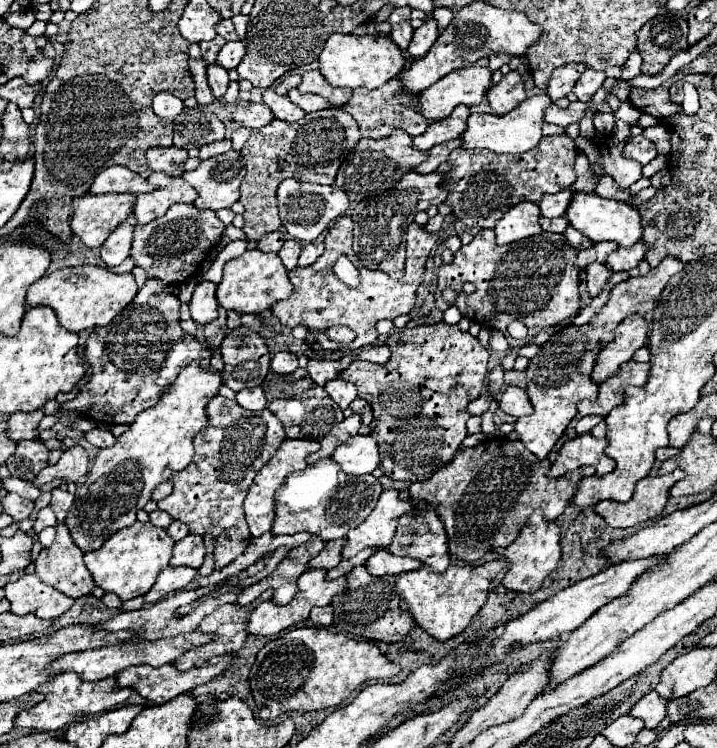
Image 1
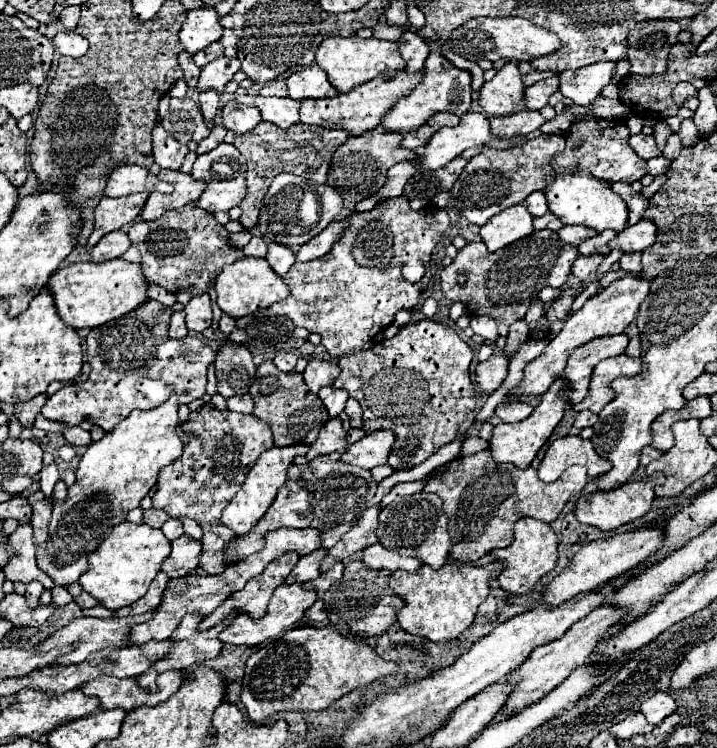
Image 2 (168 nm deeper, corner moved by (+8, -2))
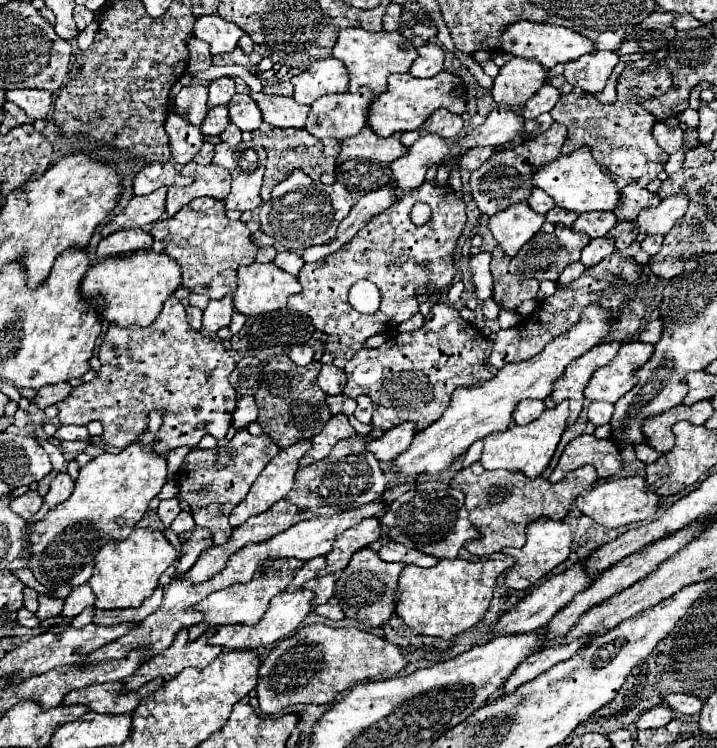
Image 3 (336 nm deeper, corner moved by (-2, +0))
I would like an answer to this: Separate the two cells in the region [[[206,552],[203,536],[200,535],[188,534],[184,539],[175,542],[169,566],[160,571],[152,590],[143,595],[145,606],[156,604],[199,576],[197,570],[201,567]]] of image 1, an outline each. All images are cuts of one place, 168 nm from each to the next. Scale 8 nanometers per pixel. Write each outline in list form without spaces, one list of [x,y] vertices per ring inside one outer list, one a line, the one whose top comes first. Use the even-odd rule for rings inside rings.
[[[188,534],[173,545],[173,554],[169,566],[183,566],[198,570],[206,555],[203,536]]]
[[[183,566],[165,567],[158,574],[156,584],[153,585],[152,590],[143,595],[145,606],[156,604],[160,599],[166,597],[166,595],[174,594],[175,591],[186,587],[197,576],[199,576],[199,573],[194,568]]]

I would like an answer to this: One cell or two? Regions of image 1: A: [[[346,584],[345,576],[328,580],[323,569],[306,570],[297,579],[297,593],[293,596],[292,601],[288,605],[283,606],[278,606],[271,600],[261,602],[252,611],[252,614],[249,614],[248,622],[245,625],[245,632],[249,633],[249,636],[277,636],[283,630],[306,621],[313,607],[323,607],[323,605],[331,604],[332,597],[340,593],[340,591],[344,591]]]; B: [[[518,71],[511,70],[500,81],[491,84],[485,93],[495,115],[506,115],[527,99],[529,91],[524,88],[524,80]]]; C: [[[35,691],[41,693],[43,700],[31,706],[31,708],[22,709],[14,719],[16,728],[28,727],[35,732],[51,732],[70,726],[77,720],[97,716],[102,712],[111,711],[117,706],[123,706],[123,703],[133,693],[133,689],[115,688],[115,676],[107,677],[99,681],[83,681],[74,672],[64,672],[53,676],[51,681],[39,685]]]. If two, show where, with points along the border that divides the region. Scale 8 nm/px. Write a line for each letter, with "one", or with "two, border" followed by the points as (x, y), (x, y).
A: one
B: one
C: one

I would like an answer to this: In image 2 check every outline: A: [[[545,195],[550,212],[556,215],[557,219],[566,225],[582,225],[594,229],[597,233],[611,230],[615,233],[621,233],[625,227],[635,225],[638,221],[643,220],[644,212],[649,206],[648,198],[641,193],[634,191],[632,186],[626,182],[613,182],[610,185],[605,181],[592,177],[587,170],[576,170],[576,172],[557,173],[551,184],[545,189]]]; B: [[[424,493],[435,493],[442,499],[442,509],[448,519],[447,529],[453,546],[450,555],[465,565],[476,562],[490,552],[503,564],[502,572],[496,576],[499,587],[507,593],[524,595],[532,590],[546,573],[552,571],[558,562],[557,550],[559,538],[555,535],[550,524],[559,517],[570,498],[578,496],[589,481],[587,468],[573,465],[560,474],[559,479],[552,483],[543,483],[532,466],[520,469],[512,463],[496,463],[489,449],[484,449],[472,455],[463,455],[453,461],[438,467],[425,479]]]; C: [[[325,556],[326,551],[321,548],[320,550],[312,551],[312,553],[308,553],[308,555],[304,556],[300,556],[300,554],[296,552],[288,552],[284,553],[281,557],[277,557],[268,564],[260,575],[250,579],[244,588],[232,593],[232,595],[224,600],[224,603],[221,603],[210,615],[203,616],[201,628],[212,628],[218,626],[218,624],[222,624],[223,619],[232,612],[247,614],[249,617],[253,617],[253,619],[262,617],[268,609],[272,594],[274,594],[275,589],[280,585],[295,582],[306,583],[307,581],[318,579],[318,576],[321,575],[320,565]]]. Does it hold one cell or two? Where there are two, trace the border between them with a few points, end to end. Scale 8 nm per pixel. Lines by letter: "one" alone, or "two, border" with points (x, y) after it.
A: two, border (609, 185), (608, 187), (627, 206), (627, 223), (629, 225)
B: two, border (549, 524), (529, 515), (522, 516), (513, 525), (511, 542), (490, 551)
C: two, border (301, 556), (287, 575), (285, 583)

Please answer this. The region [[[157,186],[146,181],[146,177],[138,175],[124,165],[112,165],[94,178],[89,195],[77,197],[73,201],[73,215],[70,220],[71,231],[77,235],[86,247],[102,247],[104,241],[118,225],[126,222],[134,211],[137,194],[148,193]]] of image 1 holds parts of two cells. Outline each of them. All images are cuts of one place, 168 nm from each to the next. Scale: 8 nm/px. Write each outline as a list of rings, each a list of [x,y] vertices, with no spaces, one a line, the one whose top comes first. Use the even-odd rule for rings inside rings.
[[[112,165],[94,178],[89,194],[106,195],[108,193],[143,194],[157,189],[157,186],[146,181],[146,177],[138,175],[124,165]]]
[[[108,193],[85,195],[73,201],[71,231],[86,247],[102,247],[118,225],[126,222],[134,211],[137,194]]]

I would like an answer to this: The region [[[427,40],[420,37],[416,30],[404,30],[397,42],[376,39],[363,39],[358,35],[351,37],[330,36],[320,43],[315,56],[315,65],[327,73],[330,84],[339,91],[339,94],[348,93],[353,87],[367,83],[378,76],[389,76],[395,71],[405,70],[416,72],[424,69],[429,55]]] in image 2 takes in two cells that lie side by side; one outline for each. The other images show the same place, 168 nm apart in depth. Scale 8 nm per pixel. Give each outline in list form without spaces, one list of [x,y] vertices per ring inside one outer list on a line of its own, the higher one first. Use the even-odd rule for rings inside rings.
[[[404,30],[398,39],[398,48],[402,59],[405,61],[408,72],[416,72],[424,69],[429,55],[427,40],[420,37],[416,30]]]
[[[356,34],[346,38],[337,36],[324,38],[316,51],[314,64],[327,73],[328,81],[339,91],[339,94],[348,93],[353,87],[359,87],[361,83],[367,83],[378,76],[387,77],[395,74],[395,71],[406,70],[398,42],[375,37],[363,39]]]

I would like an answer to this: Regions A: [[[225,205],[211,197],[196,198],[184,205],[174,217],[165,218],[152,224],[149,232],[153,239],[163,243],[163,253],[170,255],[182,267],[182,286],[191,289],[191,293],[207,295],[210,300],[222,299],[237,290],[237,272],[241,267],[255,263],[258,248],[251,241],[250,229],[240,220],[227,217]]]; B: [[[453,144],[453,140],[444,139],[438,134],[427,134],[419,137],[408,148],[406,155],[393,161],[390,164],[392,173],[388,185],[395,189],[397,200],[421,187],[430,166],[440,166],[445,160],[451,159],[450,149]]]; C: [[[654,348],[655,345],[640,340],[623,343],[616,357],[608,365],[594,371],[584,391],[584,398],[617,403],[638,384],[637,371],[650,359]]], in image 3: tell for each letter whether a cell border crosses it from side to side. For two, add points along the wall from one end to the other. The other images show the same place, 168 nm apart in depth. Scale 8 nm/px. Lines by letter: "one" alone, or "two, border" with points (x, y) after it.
A: one
B: one
C: one

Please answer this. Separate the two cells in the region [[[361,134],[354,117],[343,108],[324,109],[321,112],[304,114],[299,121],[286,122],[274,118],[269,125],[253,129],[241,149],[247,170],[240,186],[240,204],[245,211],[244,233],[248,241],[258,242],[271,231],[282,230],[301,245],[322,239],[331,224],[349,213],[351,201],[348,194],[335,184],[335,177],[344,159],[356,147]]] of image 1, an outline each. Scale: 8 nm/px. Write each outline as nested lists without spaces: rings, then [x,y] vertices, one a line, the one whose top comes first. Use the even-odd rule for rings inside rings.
[[[343,108],[324,109],[304,114],[299,121],[286,122],[274,118],[269,125],[253,129],[241,149],[247,170],[240,186],[240,204],[245,211],[244,233],[248,241],[258,242],[271,231],[282,230],[277,209],[278,185],[287,178],[323,184],[335,184],[335,177],[344,159],[356,147],[361,134],[354,117]]]
[[[287,178],[283,179],[277,189],[277,209],[282,220],[282,231],[286,231],[291,239],[299,241],[301,245],[322,239],[335,220],[349,213],[350,203],[348,194],[336,184],[319,185]]]

